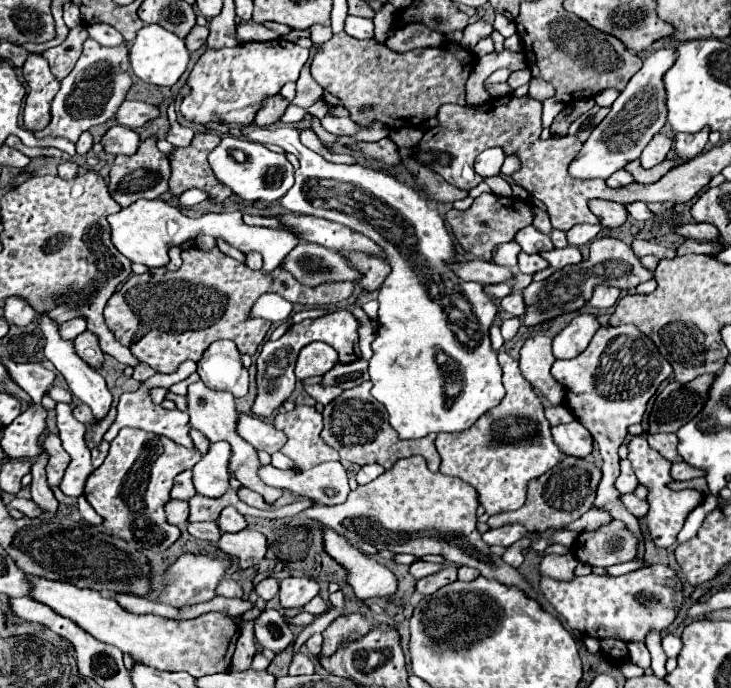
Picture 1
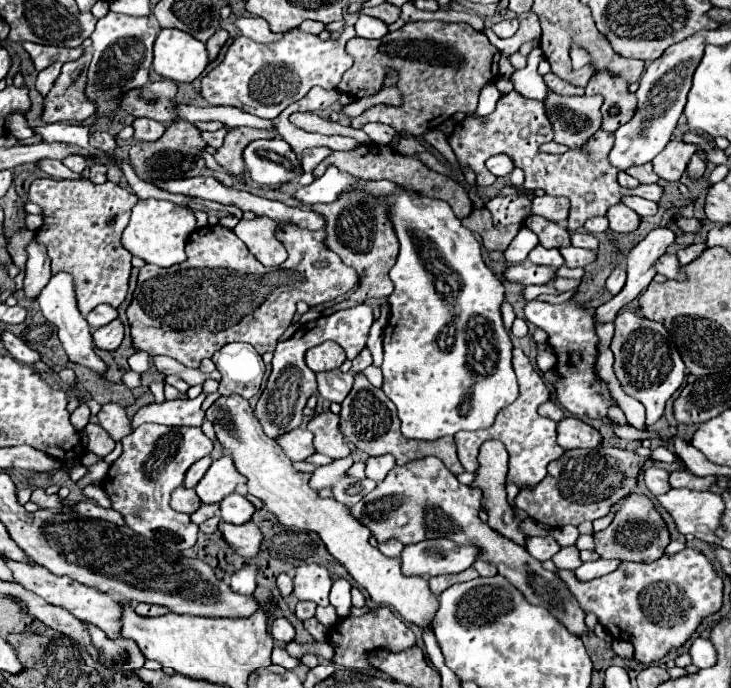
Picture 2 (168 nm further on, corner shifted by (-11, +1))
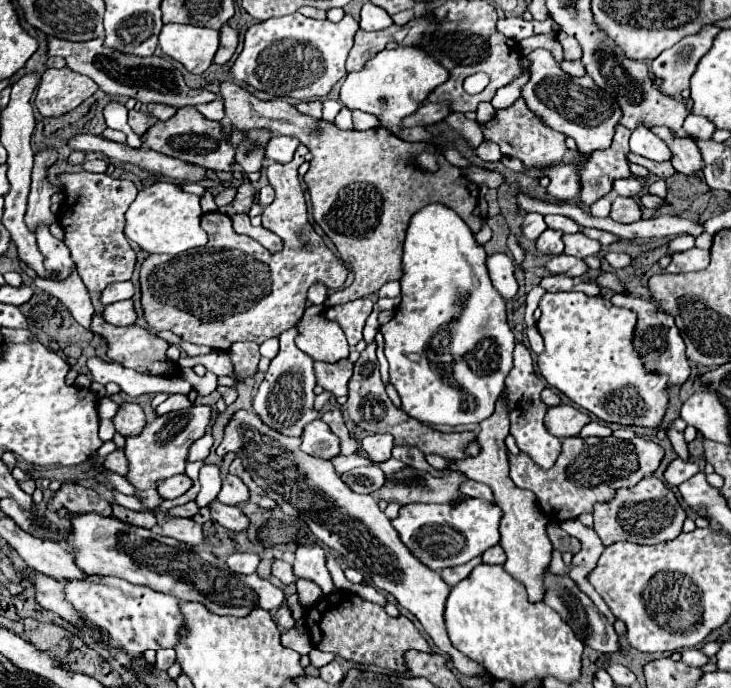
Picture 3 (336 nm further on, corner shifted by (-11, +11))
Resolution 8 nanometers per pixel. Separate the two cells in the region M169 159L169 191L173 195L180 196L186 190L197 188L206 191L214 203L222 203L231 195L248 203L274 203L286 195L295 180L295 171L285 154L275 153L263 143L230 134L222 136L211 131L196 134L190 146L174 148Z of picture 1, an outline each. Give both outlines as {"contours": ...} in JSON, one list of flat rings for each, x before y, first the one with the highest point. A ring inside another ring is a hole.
{"contours":[[[217,132,196,134,190,146,174,148,169,155,171,176,169,191,180,196,186,190,197,188,206,191,214,203,222,203,230,198,232,190,220,183,213,174,208,157,220,144,222,135]],[[224,135,218,147,209,153,208,160,220,183,232,190,232,194,243,202,277,202,291,189,295,180,295,171,285,154,275,153,263,143,244,137]]]}

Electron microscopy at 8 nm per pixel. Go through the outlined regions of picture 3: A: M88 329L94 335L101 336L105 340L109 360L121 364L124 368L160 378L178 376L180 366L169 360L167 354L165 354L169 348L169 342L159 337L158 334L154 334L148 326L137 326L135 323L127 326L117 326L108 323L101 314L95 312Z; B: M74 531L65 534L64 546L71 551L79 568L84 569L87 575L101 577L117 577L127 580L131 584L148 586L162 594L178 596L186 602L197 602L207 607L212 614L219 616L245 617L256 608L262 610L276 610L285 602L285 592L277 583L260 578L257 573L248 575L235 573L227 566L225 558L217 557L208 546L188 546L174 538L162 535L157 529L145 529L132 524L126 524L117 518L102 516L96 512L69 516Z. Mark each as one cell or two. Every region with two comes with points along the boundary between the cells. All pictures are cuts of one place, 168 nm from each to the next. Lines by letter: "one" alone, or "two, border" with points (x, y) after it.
A: one
B: one

